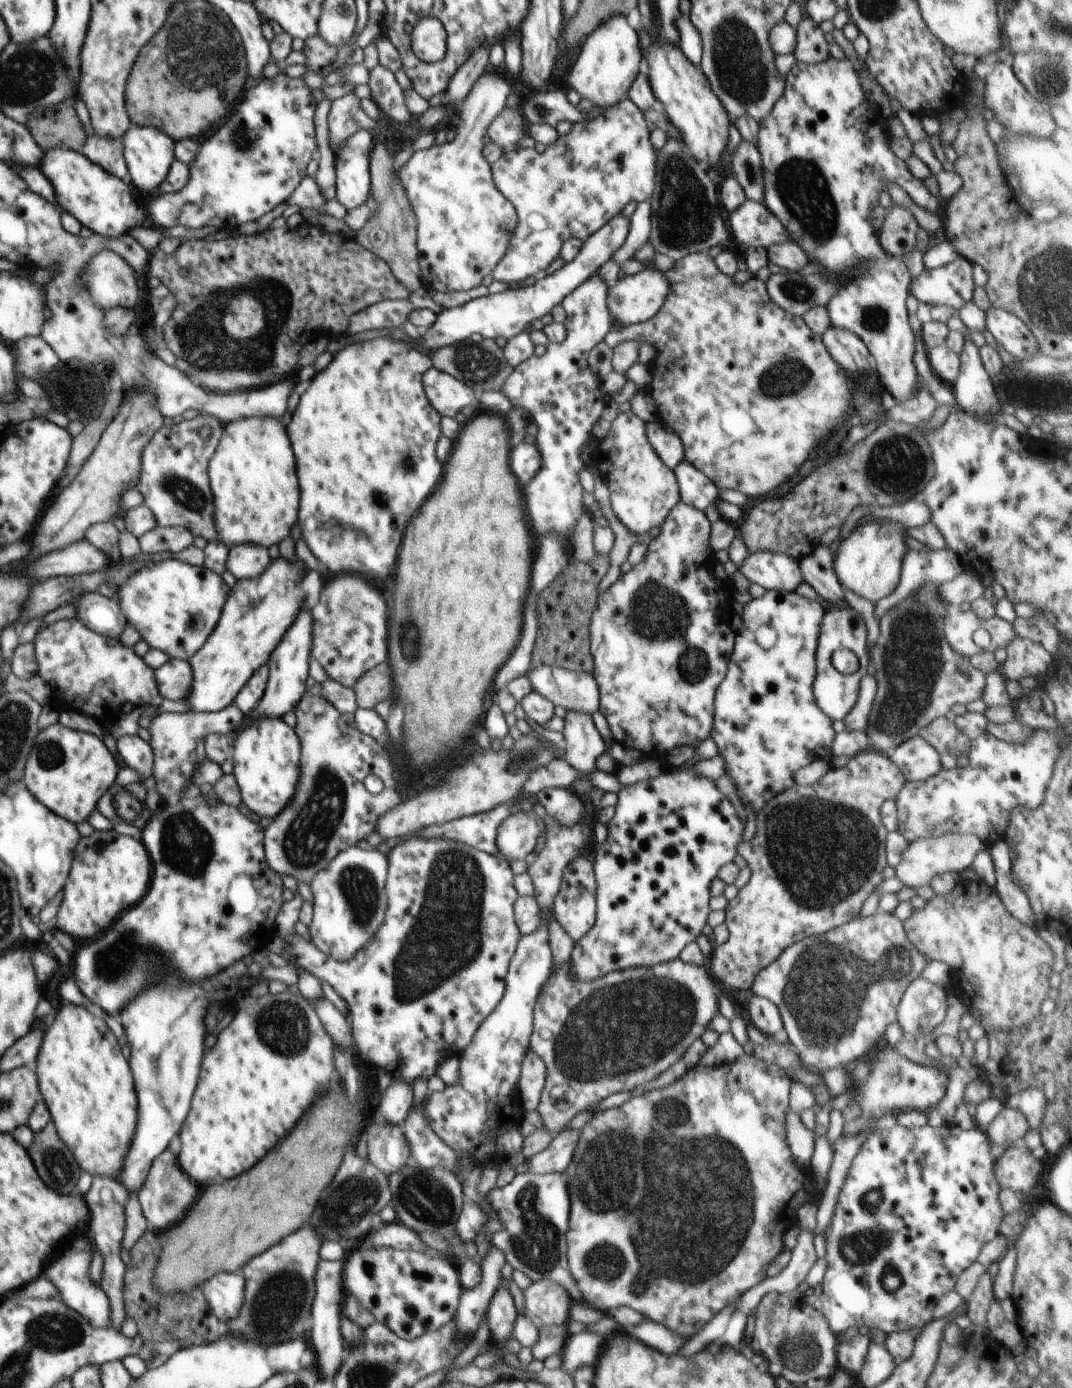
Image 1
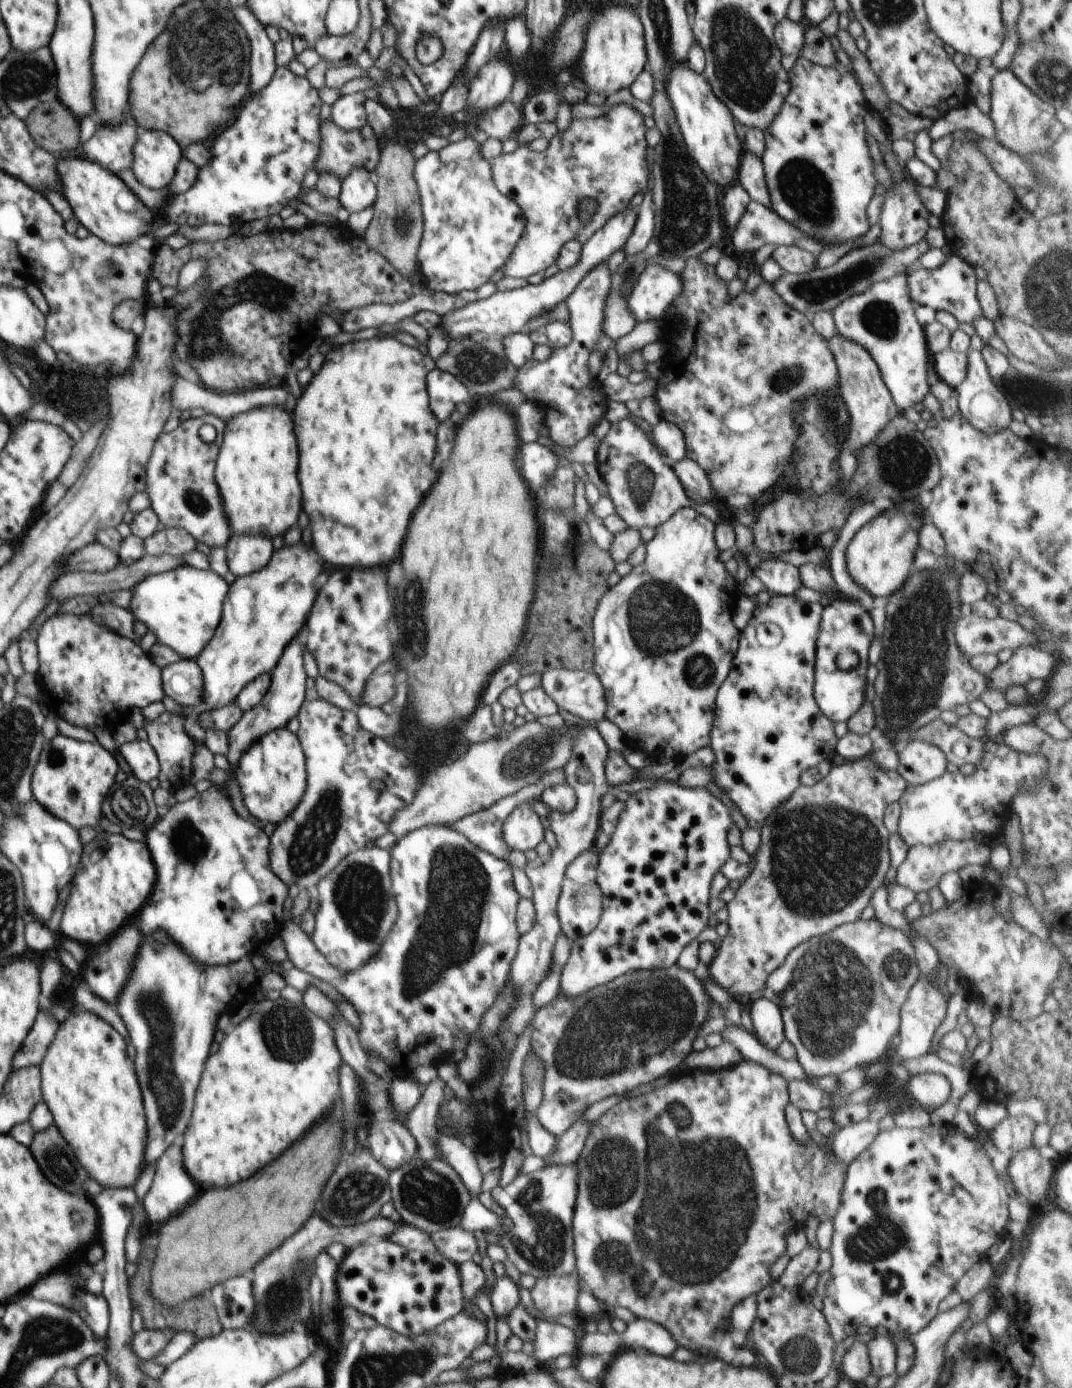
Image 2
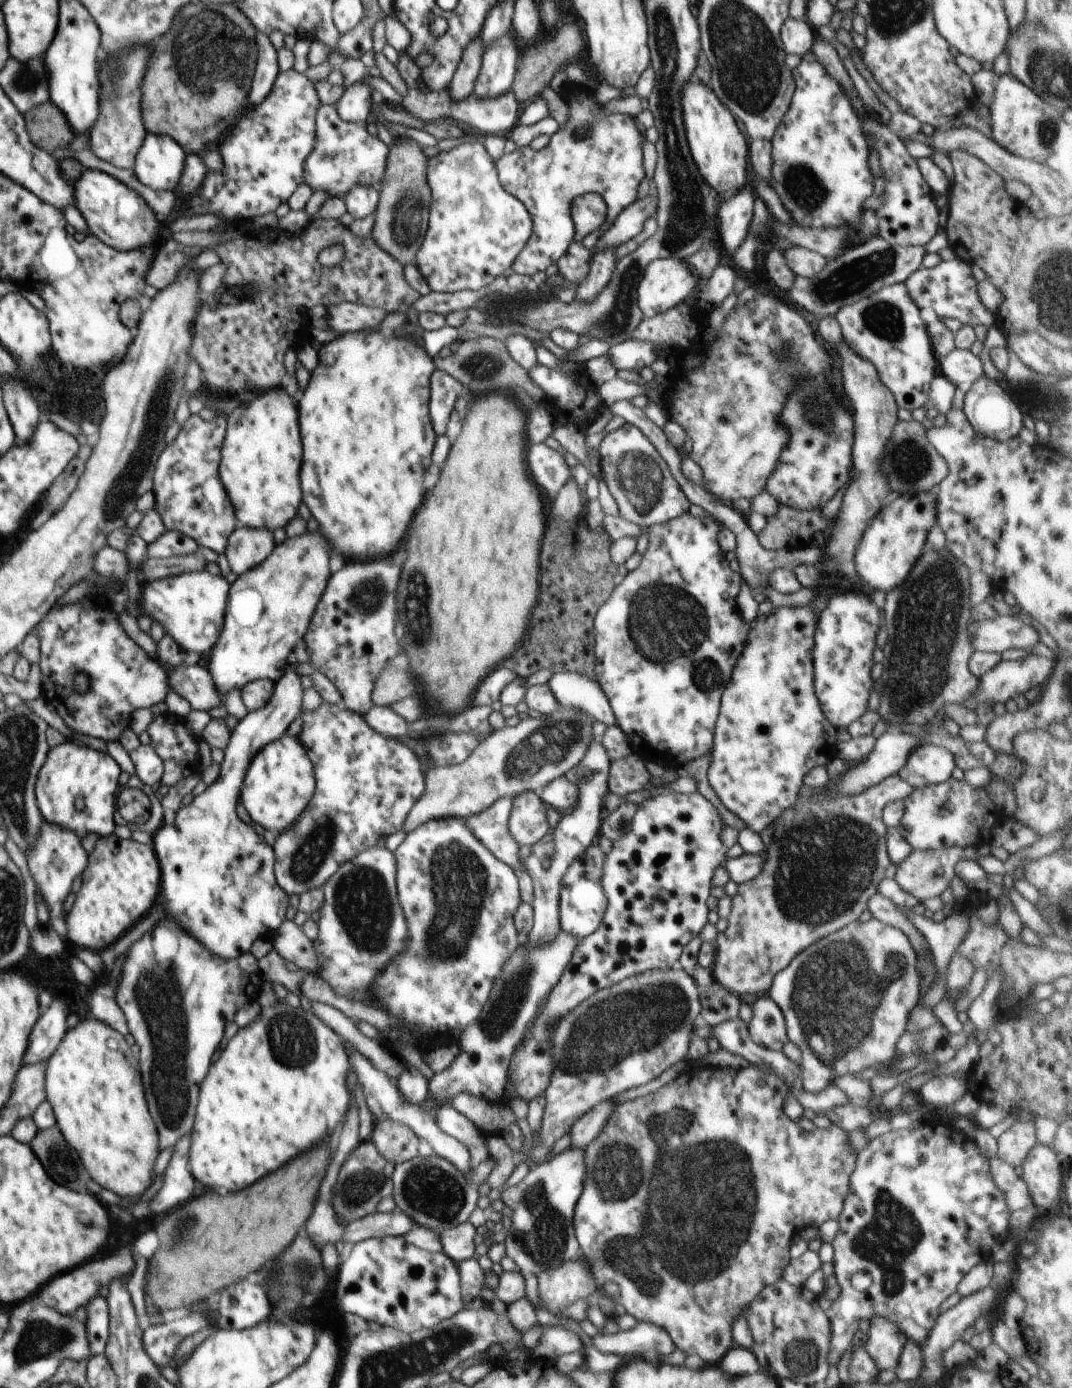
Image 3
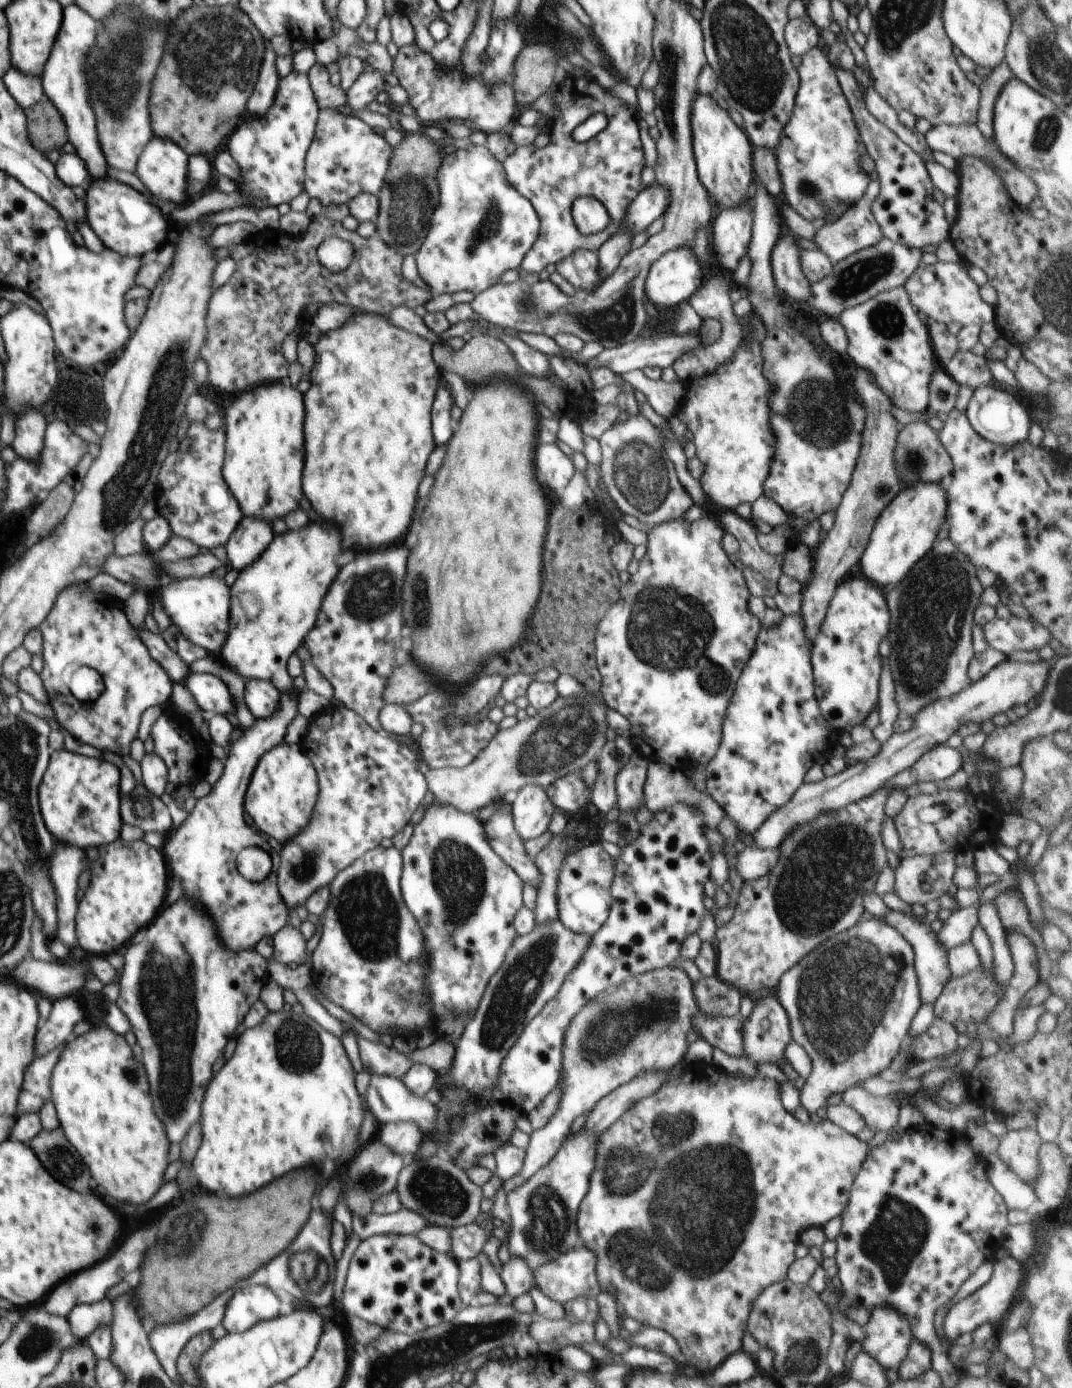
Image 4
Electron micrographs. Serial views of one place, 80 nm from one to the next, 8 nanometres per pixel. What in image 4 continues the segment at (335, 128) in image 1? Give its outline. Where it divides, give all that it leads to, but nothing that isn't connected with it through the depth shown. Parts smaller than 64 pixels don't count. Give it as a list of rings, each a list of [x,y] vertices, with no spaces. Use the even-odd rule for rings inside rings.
[[[374,69],[362,72],[360,77],[346,90],[346,107],[353,111],[363,110],[376,99],[380,92],[384,91],[387,82],[384,75]]]

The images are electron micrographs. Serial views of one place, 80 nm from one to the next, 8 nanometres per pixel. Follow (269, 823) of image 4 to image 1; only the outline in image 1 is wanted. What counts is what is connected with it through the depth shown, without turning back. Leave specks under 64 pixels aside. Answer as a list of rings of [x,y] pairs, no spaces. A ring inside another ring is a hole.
[[[252,718],[250,724],[244,720],[236,726],[231,741],[231,759],[234,762],[234,778],[238,782],[240,792],[242,793],[243,808],[252,816],[257,818],[274,818],[282,808],[288,806],[290,798],[296,792],[298,780],[300,780],[300,754],[301,745],[294,728],[288,726],[283,718]]]

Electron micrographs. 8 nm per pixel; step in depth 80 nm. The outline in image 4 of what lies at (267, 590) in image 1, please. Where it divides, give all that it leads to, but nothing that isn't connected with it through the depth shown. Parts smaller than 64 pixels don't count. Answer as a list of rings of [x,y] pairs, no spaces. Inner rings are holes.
[[[310,522],[300,530],[287,530],[284,534],[276,535],[266,552],[239,572],[236,582],[230,587],[228,640],[219,653],[222,666],[233,670],[242,680],[261,679],[272,682],[279,692],[294,690],[296,696],[299,696],[300,692],[294,687],[293,678],[287,672],[287,663],[316,623],[322,600],[341,570],[336,566],[336,558],[340,556],[340,552],[344,552],[342,534],[338,532],[336,524],[330,522]]]

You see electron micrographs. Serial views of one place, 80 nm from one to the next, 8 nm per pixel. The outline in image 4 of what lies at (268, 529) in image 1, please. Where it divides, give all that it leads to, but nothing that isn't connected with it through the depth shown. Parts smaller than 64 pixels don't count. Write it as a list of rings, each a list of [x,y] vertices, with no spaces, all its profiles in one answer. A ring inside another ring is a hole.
[[[281,382],[254,386],[244,392],[230,408],[223,408],[226,426],[226,445],[222,476],[230,493],[234,496],[242,516],[260,518],[272,523],[275,519],[285,519],[298,508],[302,500],[302,468],[304,468],[304,396],[292,386]]]

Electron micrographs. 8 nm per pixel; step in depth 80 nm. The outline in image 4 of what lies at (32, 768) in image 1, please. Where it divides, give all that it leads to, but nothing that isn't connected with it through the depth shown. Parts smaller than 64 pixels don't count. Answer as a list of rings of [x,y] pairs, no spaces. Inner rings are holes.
[[[65,749],[52,750],[48,767],[38,788],[38,800],[46,828],[55,841],[74,844],[76,848],[85,850],[110,844],[119,838],[120,828],[123,826],[120,817],[120,776],[120,770],[114,761],[82,756]]]

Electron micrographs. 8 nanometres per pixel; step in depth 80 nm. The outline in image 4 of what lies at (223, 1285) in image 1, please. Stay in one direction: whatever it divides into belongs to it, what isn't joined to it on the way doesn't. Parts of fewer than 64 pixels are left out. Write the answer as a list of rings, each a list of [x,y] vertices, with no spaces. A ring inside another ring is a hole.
[[[248,1286],[228,1300],[221,1325],[227,1333],[242,1333],[258,1322],[279,1317],[280,1298],[270,1288]]]

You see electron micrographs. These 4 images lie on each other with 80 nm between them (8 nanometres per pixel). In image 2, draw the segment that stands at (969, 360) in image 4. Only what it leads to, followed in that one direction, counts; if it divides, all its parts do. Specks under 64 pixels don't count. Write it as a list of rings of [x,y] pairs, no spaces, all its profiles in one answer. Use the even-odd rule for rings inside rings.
[[[951,349],[942,350],[942,352],[933,355],[932,361],[938,378],[954,390],[966,378],[966,370],[968,370],[967,352],[954,352]]]

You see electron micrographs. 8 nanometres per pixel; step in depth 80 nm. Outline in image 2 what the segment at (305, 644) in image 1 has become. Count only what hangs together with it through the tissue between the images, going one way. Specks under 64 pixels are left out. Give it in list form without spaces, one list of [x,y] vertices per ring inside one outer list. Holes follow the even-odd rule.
[[[299,631],[288,646],[286,650],[282,652],[276,668],[270,672],[271,682],[266,696],[262,698],[262,701],[250,711],[246,711],[242,718],[238,720],[238,723],[227,732],[229,739],[229,750],[227,753],[227,759],[230,763],[229,772],[235,773],[238,768],[238,760],[242,758],[242,752],[246,752],[244,748],[250,748],[250,744],[254,744],[254,740],[262,738],[264,734],[268,734],[270,730],[276,730],[276,728],[285,728],[292,720],[292,718],[298,715],[300,708],[305,700],[306,689],[306,670],[304,668],[304,650],[302,645],[305,644],[305,631]]]

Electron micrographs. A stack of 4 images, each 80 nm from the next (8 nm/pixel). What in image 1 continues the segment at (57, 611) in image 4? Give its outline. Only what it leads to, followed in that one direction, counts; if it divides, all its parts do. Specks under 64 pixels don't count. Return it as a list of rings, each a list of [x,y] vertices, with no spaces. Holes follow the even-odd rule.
[[[80,620],[54,622],[38,631],[34,640],[38,675],[56,690],[68,708],[97,719],[103,711],[122,709],[124,702],[135,707],[159,696],[154,670],[146,665],[133,648],[118,639],[100,636],[86,628]]]

